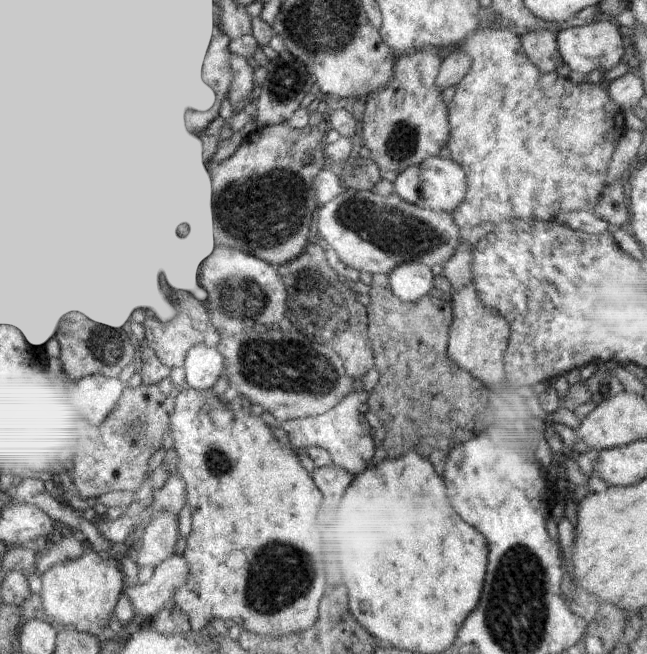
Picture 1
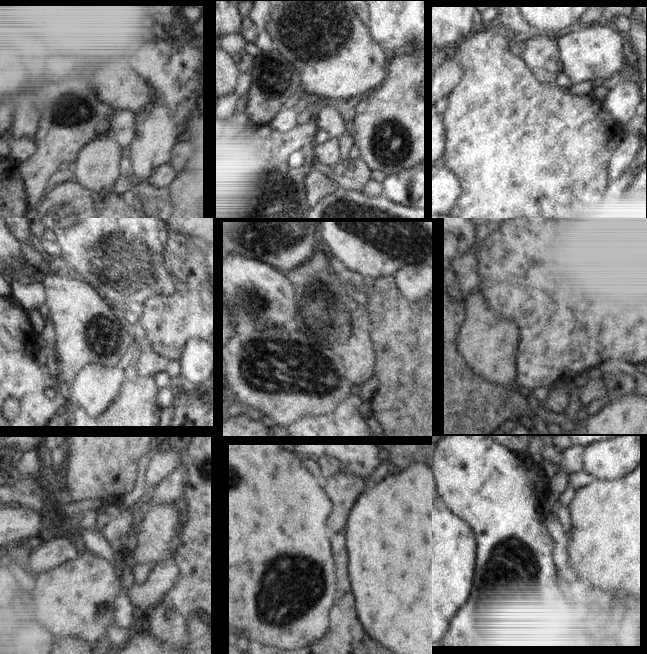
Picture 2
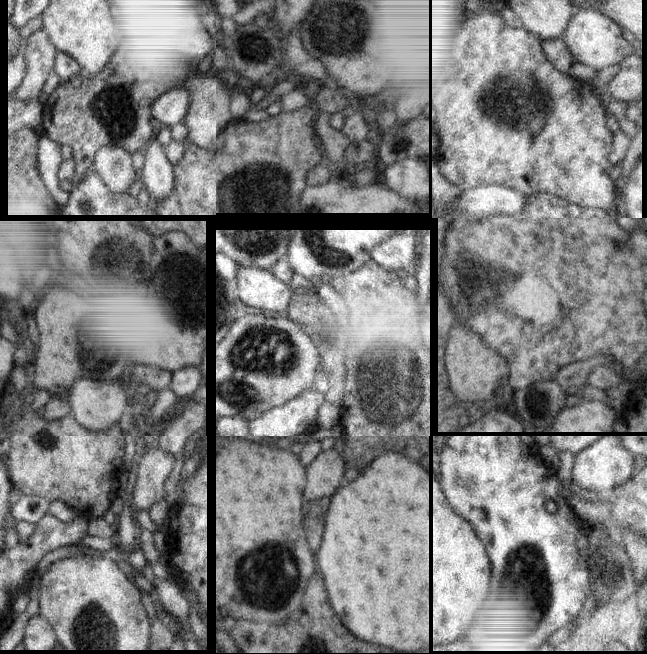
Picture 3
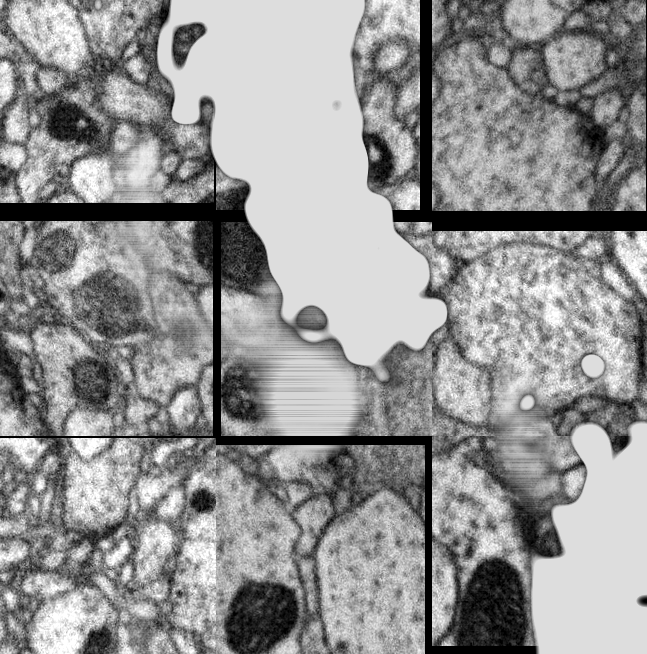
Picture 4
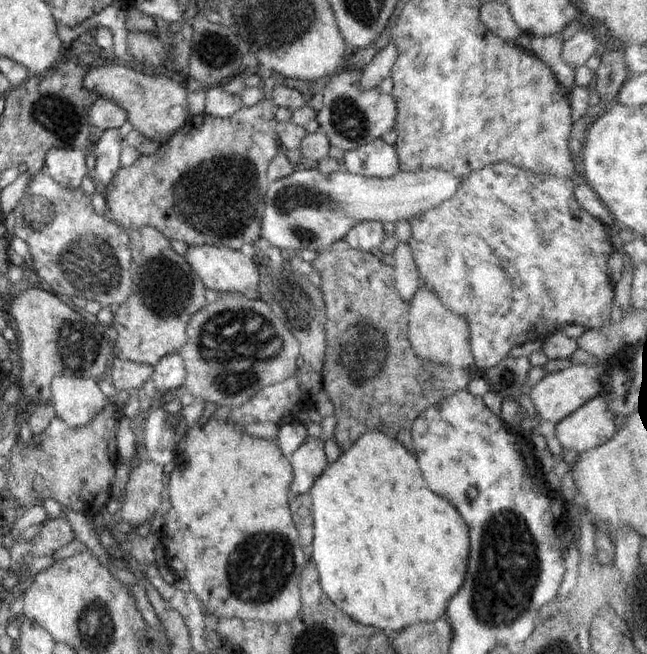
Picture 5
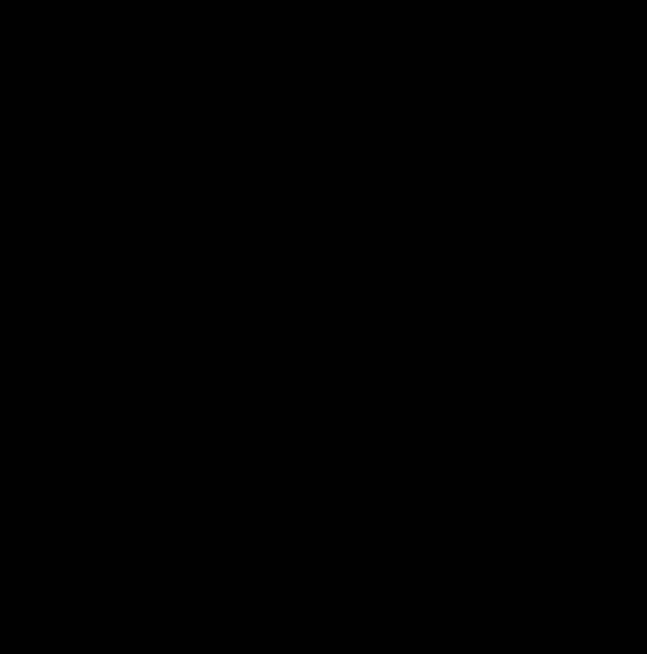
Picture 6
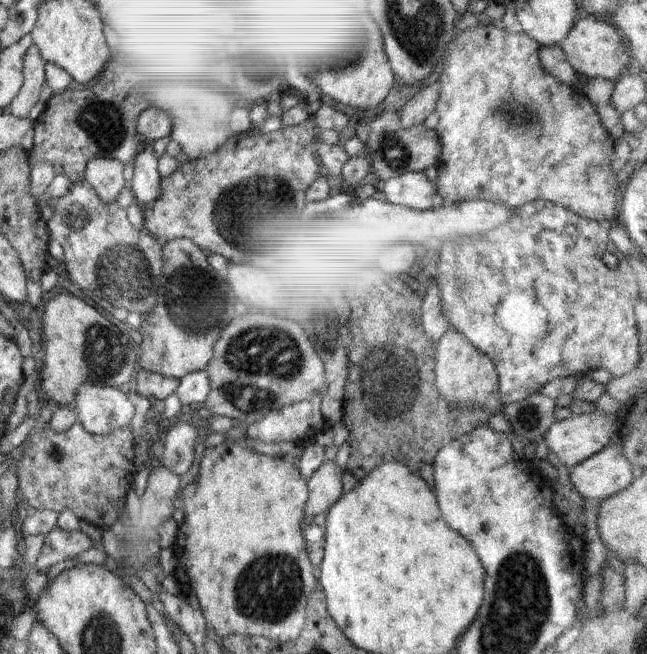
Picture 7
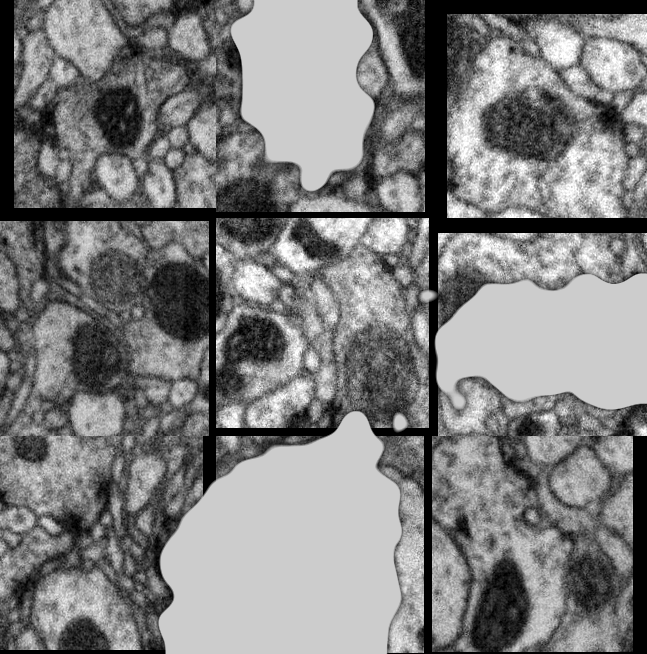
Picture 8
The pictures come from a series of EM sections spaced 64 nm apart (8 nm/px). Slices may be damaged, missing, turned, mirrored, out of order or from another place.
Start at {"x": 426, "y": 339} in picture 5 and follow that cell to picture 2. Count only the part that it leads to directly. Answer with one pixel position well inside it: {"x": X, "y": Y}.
{"x": 489, "y": 346}

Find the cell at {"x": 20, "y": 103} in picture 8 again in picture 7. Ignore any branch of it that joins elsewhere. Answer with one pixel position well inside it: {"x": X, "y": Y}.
{"x": 34, "y": 67}

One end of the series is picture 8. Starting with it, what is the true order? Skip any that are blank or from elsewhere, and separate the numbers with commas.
8, 3, 7, 5, 4, 2, 1

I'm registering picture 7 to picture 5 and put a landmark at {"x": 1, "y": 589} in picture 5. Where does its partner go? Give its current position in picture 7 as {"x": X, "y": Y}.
{"x": 11, "y": 589}

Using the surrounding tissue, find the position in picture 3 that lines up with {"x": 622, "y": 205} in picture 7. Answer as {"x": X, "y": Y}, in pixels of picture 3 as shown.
{"x": 621, "y": 195}

